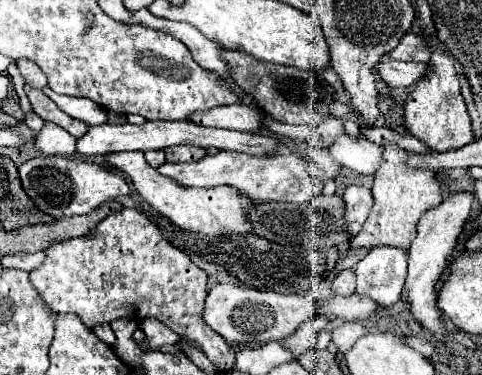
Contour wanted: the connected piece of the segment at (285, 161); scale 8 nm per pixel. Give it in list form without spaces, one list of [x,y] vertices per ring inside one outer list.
[[[218,151],[216,155],[206,155],[194,163],[164,163],[158,171],[184,187],[216,187],[216,185],[230,185],[238,189],[240,195],[252,201],[282,201],[288,205],[306,205],[310,199],[322,193],[322,183],[312,173],[304,159],[294,153],[276,155],[272,159],[252,157],[238,151]]]

